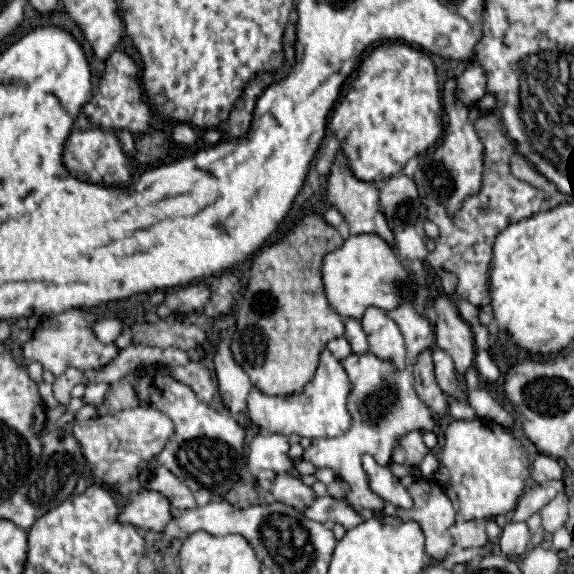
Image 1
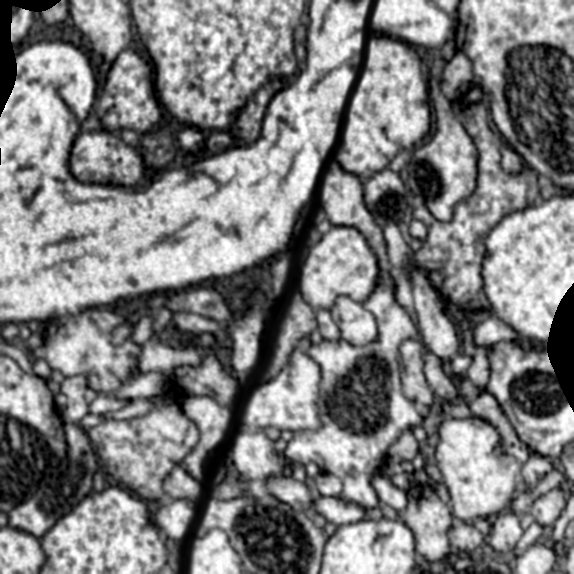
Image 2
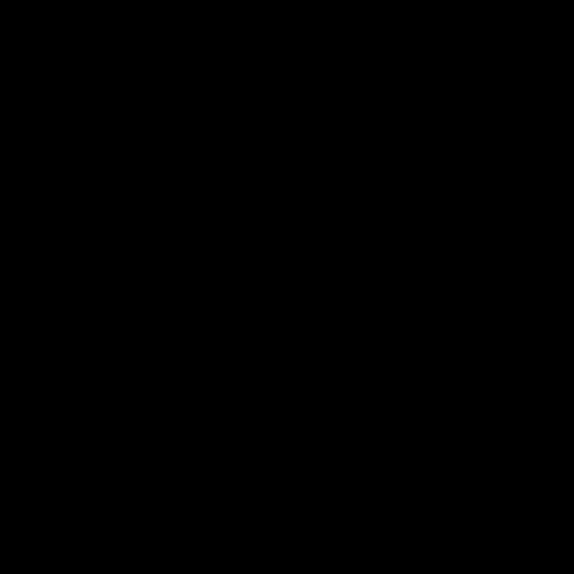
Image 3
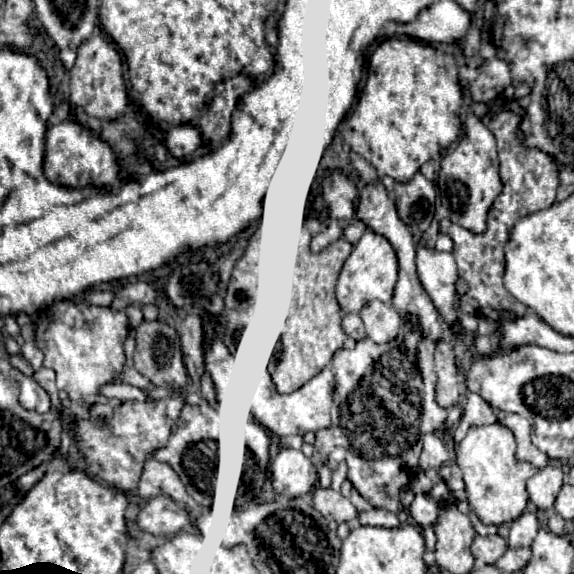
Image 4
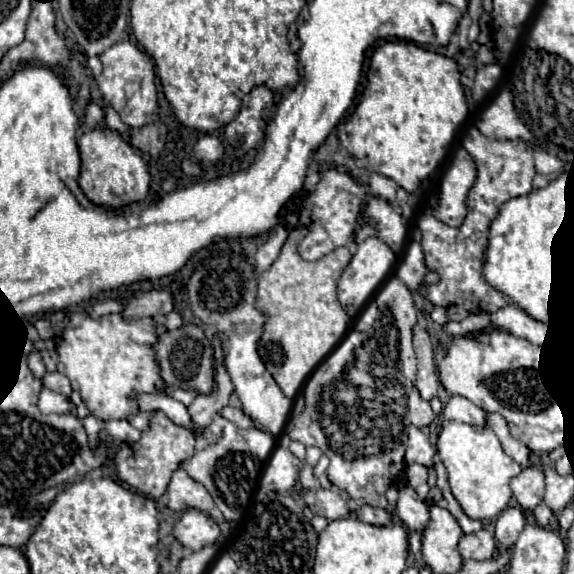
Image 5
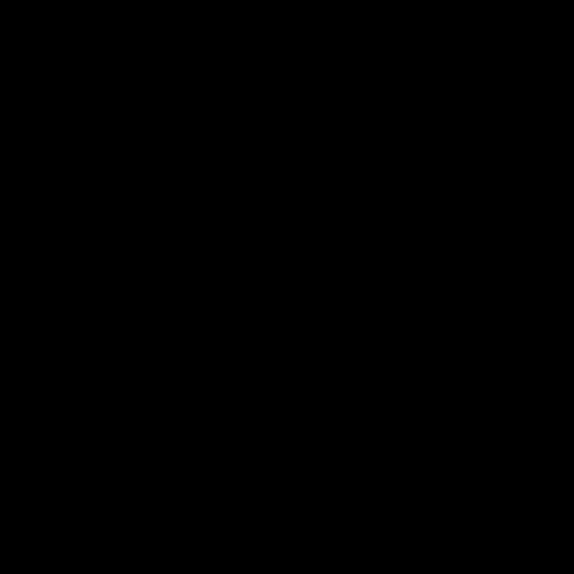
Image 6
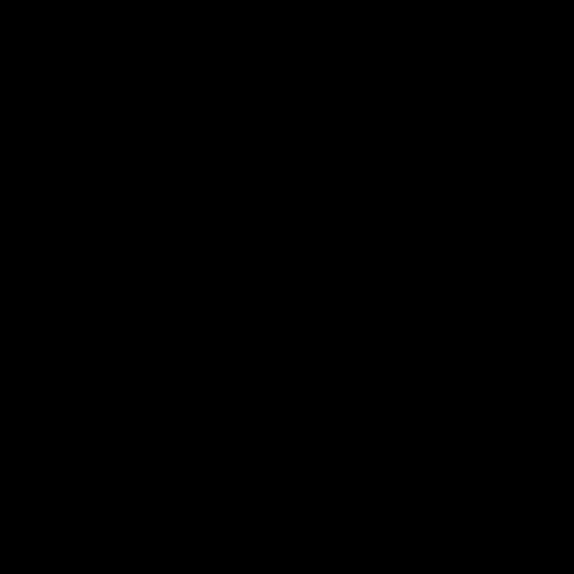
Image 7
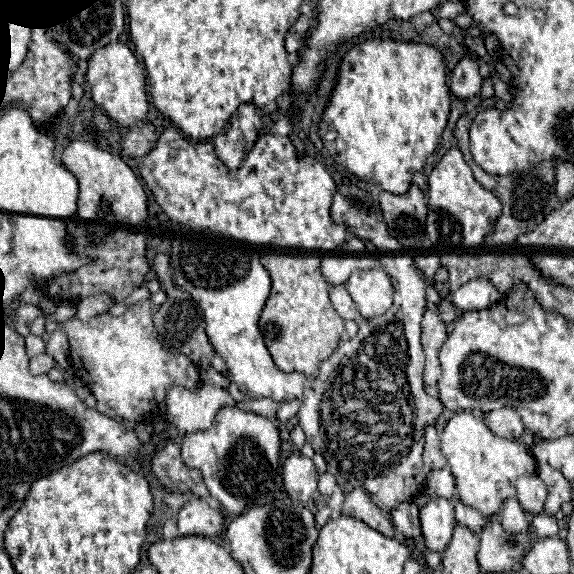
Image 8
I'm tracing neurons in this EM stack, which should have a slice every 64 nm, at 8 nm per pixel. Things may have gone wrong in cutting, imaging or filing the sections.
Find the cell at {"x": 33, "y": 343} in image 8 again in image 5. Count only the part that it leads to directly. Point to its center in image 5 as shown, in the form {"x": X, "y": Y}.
{"x": 36, "y": 364}

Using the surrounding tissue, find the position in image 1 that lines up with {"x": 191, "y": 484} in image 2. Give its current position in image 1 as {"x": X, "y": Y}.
{"x": 170, "y": 478}

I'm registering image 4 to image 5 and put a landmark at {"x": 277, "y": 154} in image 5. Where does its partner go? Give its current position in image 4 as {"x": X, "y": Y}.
{"x": 250, "y": 146}

